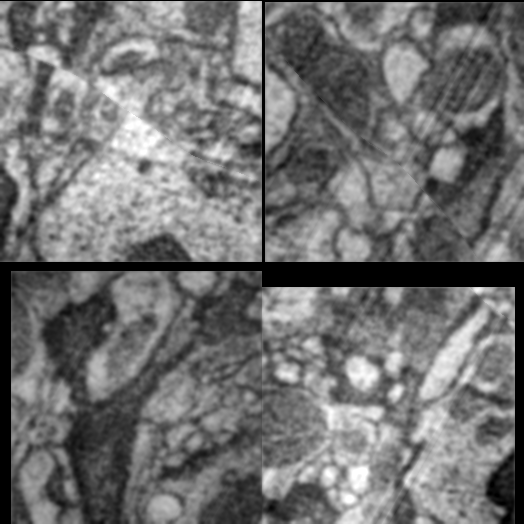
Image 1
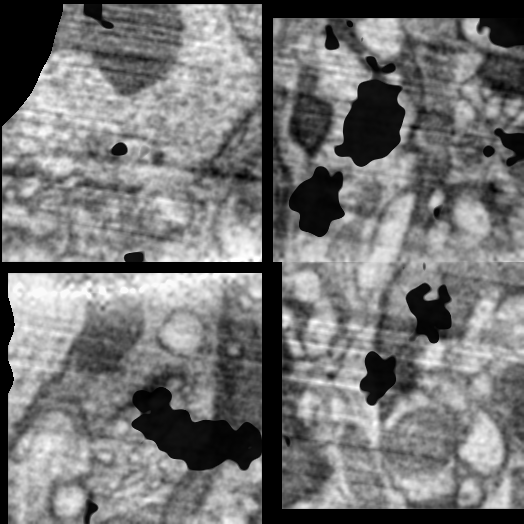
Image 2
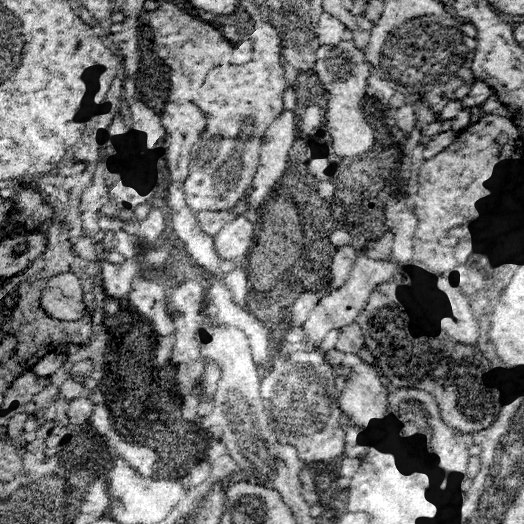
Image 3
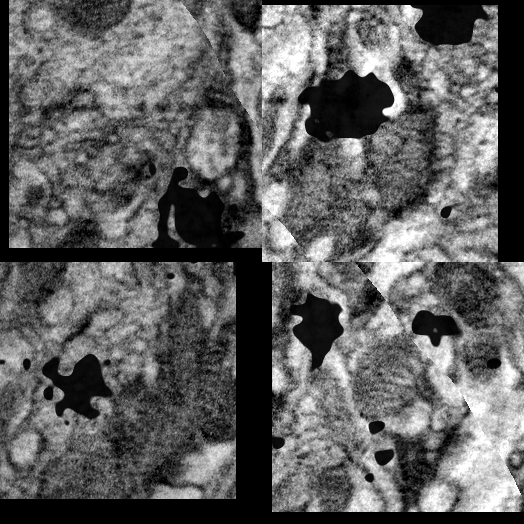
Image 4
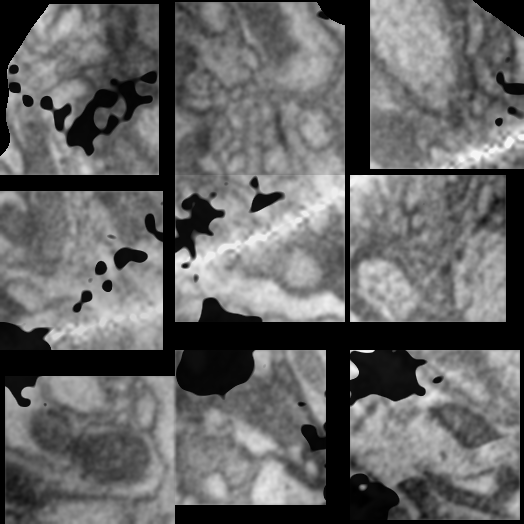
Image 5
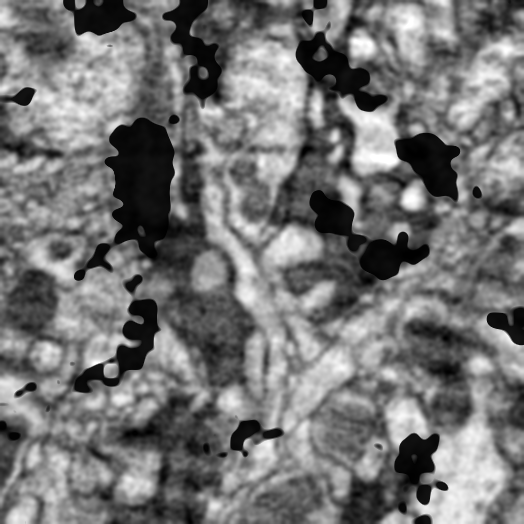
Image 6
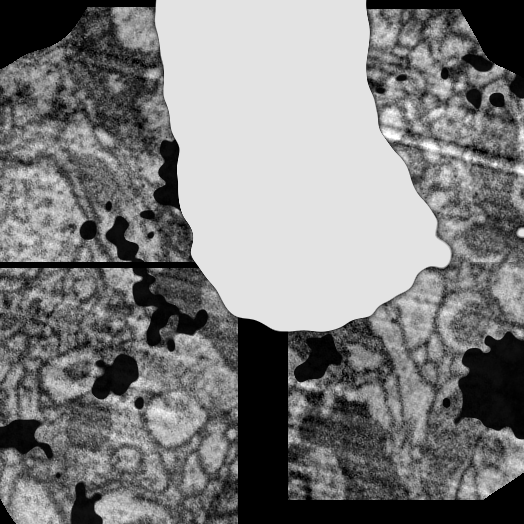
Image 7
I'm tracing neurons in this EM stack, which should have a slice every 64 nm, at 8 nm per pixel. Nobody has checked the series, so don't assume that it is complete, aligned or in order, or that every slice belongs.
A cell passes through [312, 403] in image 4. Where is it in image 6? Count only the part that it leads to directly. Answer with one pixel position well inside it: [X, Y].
[219, 132]

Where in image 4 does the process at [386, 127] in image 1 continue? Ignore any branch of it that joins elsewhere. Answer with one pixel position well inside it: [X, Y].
[416, 284]

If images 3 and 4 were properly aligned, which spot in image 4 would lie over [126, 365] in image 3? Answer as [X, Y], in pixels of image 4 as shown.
[175, 327]

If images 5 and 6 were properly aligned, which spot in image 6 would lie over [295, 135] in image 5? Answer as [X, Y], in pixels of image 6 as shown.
[64, 370]

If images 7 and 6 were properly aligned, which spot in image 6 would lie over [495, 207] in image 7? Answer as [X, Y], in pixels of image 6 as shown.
[457, 322]

